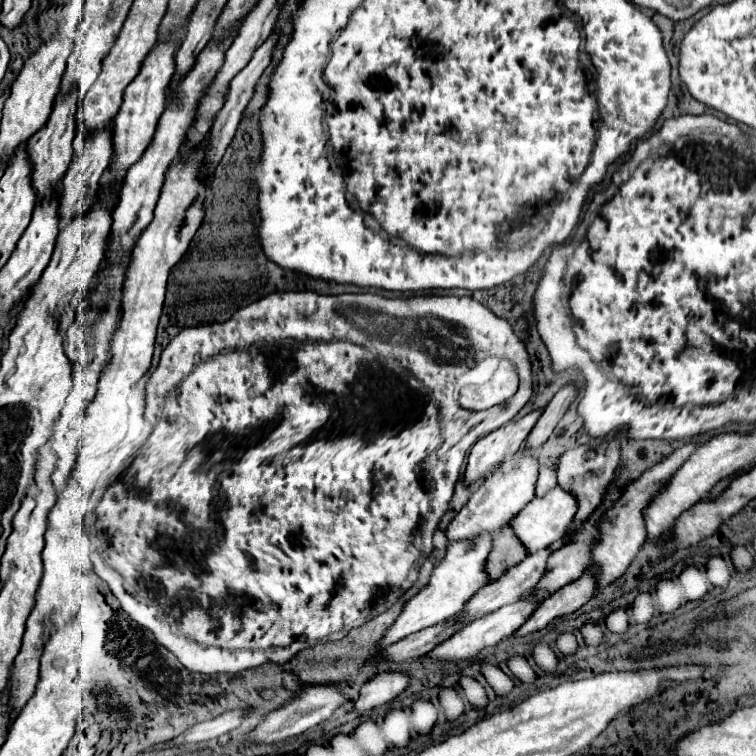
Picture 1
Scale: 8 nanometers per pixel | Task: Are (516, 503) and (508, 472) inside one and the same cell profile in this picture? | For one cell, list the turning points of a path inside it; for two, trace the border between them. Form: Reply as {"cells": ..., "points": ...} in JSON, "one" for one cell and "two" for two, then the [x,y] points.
{"cells":"one","points":[[509,488]]}

